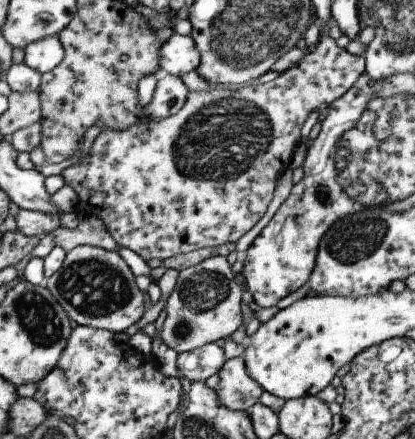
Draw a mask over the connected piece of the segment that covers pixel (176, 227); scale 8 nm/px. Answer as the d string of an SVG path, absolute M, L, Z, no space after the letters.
M331 19L321 28L321 38L315 46L314 52L307 53L292 68L285 70L280 75L267 83L252 82L249 85L238 88L238 90L226 90L226 88L216 88L208 91L189 91L184 106L175 115L155 121L146 116L140 117L133 125L125 129L104 129L94 140L90 152L82 160L73 162L61 174L65 184L71 186L75 192L76 201L72 210L79 215L88 217L94 215L99 218L116 241L117 246L124 246L134 250L138 256L142 256L145 262L151 258L165 261L174 258L178 254L191 253L205 248L221 247L228 242L237 243L268 210L268 204L272 202L272 193L276 182L287 168L292 168L294 149L300 144L300 129L308 115L313 110L319 110L319 114L326 114L329 106L340 98L355 82L358 77L365 72L366 64L363 55L352 55L345 49L339 48L336 41L330 36L331 26L335 20Z

